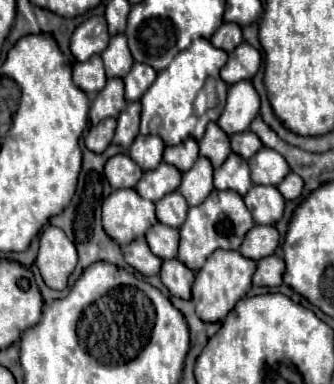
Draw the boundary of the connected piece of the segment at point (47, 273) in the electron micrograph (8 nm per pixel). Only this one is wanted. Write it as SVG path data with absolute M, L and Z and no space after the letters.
M47 226L41 234L37 268L43 282L53 290L63 290L77 264L77 250L65 232L57 226Z

